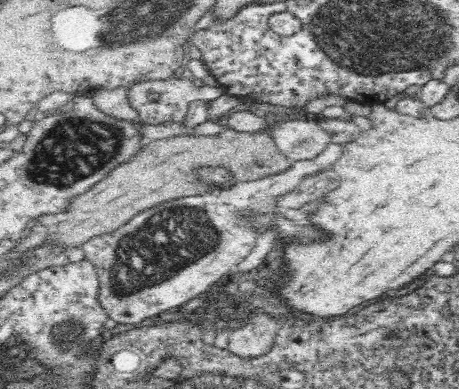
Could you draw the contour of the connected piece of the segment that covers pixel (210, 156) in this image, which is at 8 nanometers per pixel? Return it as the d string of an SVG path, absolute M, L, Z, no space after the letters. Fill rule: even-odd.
M265 113L265 126L258 131L238 131L226 121L218 122L214 135L180 135L165 141L154 139L127 163L118 165L114 171L100 180L90 191L74 198L66 211L66 220L58 223L47 237L58 247L80 247L94 236L114 231L128 223L141 211L173 199L204 195L219 191L230 191L238 183L278 175L293 166L290 158L278 148L274 131L287 119L284 113ZM201 171L225 171L221 182L208 183L201 177Z

